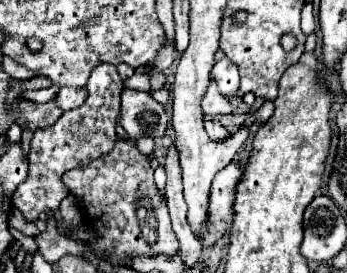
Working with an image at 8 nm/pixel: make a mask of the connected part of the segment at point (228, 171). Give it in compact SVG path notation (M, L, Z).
M230 162L224 170L220 170L212 182L210 190L210 230L202 234L204 246L214 244L218 238L222 238L234 222L234 194L236 184L242 180L246 170L246 162Z

